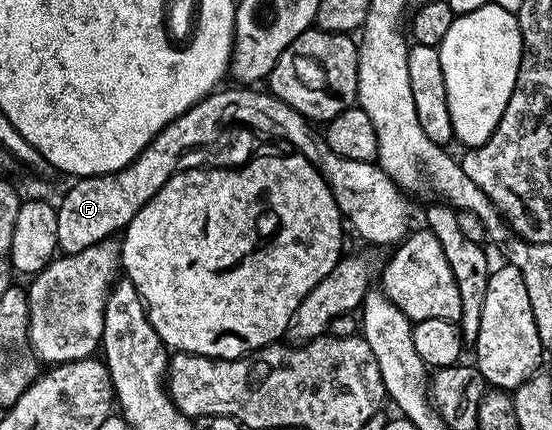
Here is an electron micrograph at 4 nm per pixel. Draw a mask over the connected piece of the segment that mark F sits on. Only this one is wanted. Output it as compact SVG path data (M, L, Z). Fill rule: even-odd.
M216 88L211 91L207 97L203 98L197 104L193 104L185 111L177 121L170 122L161 133L156 136L149 145L138 155L134 161L125 169L118 170L113 174L94 174L93 177L76 179L73 186L66 192L61 202L57 204L57 248L67 256L84 251L85 248L92 247L93 244L106 241L113 235L126 229L127 225L132 222L133 216L145 206L149 199L157 194L173 175L183 170L183 164L191 164L195 160L185 158L185 153L191 148L200 148L205 146L223 146L223 134L231 126L247 124L247 129L256 135L264 134L267 138L280 138L283 142L288 142L290 149L296 154L302 154L308 158L311 163L319 169L327 186L331 189L331 195L335 197L335 203L339 213L343 215L346 225L351 226L367 242L372 242L375 246L394 247L403 241L409 233L411 222L411 210L407 207L404 195L401 193L395 181L388 176L382 168L375 162L366 162L365 160L345 160L345 156L337 156L333 148L329 148L326 137L319 134L314 125L297 108L289 108L285 100L273 96L263 88L235 88L239 90L223 90Z

